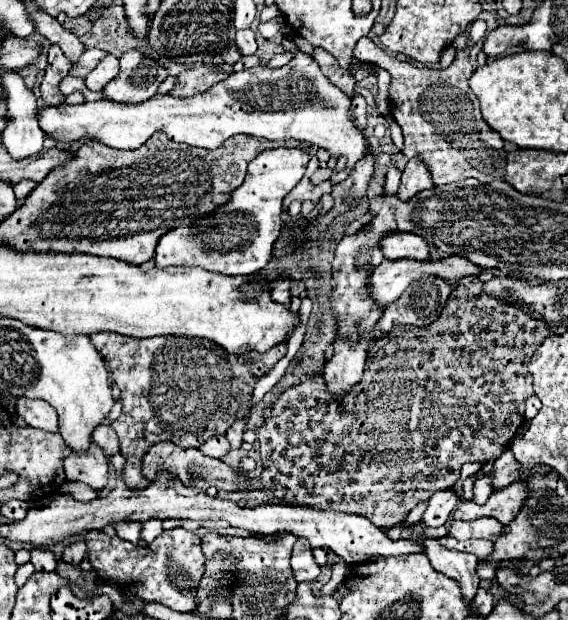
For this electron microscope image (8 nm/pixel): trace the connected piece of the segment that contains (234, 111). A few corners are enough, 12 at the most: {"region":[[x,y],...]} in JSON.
{"region":[[293,40],[192,98],[47,106],[40,128],[120,150],[156,130],[196,148],[234,134],[368,152],[352,100]]}

